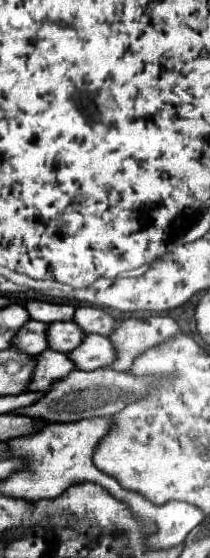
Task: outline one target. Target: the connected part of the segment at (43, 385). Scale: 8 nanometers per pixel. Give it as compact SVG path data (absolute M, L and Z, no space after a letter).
M47 349L47 353L39 353L37 357L39 365L35 367L35 381L31 381L31 389L25 391L47 391L55 379L61 379L75 369L69 357L59 351Z

